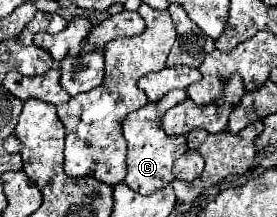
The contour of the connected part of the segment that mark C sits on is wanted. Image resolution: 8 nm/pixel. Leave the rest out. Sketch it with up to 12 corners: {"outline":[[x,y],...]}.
{"outline":[[173,89],[123,119],[125,183],[147,195],[175,179],[189,147],[161,119],[187,99]]}

